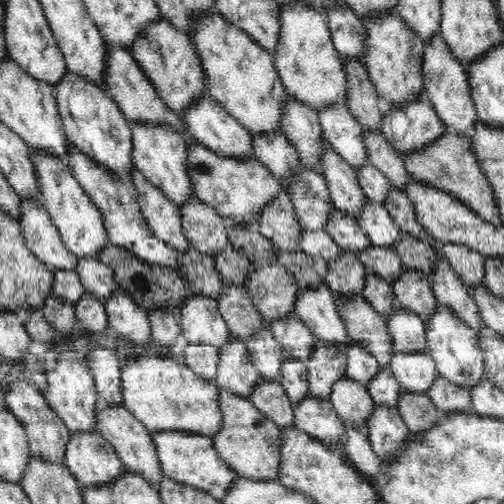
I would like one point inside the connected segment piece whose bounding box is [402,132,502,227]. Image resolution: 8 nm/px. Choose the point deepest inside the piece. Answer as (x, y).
(449, 164)

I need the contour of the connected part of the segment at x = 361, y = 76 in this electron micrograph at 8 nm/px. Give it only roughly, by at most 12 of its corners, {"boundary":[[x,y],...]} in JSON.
{"boundary":[[343,57],[346,109],[367,130],[380,131],[379,93],[363,63]]}

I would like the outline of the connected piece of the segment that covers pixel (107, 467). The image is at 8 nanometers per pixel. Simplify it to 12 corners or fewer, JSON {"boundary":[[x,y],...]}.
{"boundary":[[99,432],[70,434],[64,464],[80,488],[127,468]]}

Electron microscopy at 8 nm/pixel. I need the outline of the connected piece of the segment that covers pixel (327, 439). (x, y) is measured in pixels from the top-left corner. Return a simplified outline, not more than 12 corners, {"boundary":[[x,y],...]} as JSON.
{"boundary":[[308,394],[294,424],[330,450],[342,448],[344,419],[330,400]]}

